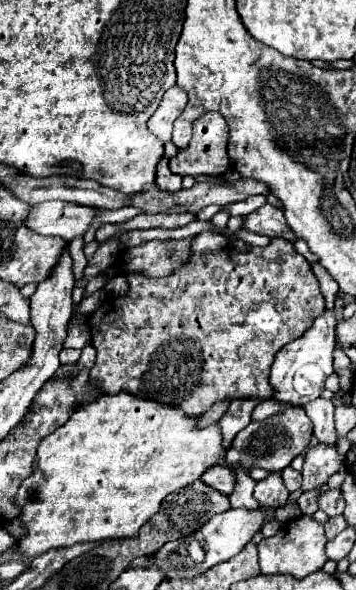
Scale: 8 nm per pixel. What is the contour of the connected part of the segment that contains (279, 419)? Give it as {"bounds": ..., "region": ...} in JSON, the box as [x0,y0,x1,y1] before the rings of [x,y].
{"bounds":[225,407,313,473],"region":[[[303,407],[285,409],[265,421],[251,421],[243,431],[237,433],[231,447],[227,449],[225,465],[231,467],[233,471],[237,471],[241,467],[245,473],[249,473],[253,467],[261,467],[269,473],[281,471],[297,455],[301,455],[305,451],[305,447],[309,445],[311,433],[313,433],[313,425],[311,425],[309,417],[305,415]]]}

